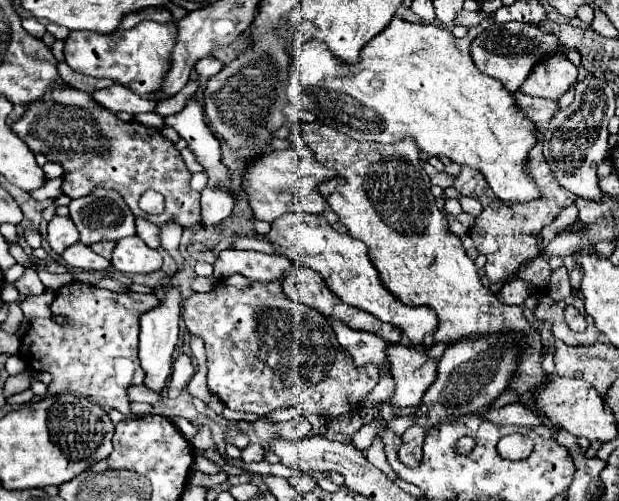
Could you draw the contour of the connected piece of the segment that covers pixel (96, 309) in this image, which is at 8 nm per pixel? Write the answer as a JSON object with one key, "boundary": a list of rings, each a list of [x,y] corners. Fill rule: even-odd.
{"boundary":[[[73,281],[65,287],[61,287],[55,293],[55,301],[51,303],[53,315],[61,313],[67,315],[73,323],[63,327],[53,323],[53,319],[33,319],[29,321],[29,327],[25,335],[21,337],[19,357],[25,361],[25,365],[33,371],[47,371],[51,373],[53,381],[49,383],[49,393],[75,393],[81,397],[91,397],[97,401],[103,409],[117,409],[125,417],[133,417],[133,411],[129,407],[127,389],[134,385],[142,385],[145,373],[137,359],[137,335],[139,335],[139,315],[159,303],[155,293],[113,293],[107,289],[99,289],[89,283]]]}

